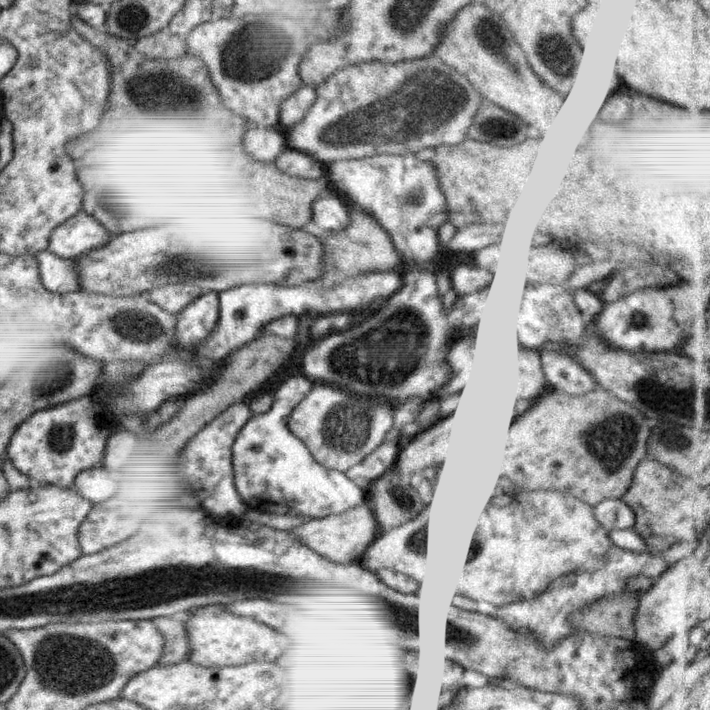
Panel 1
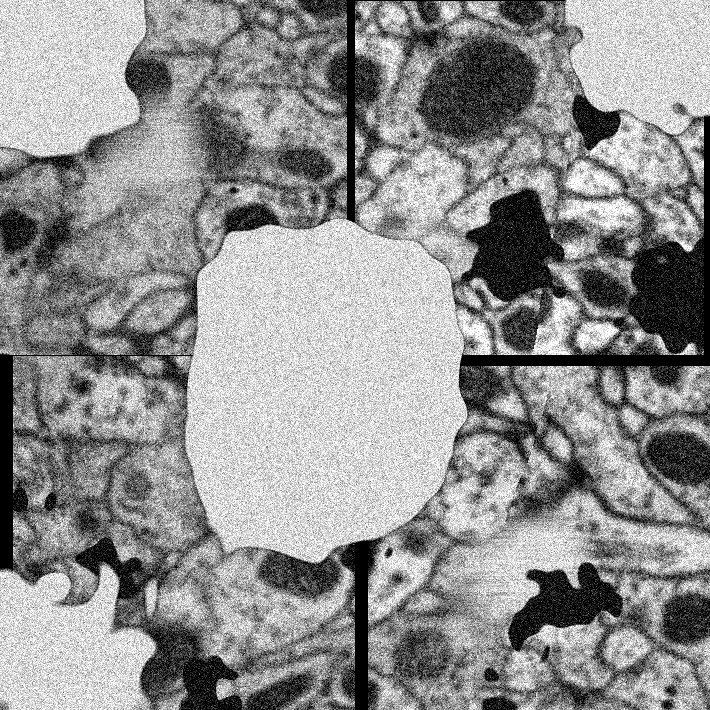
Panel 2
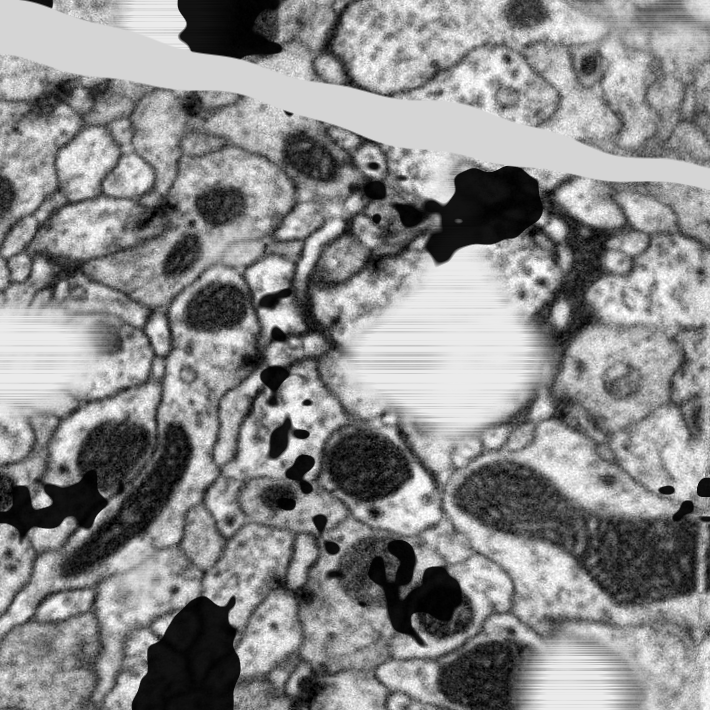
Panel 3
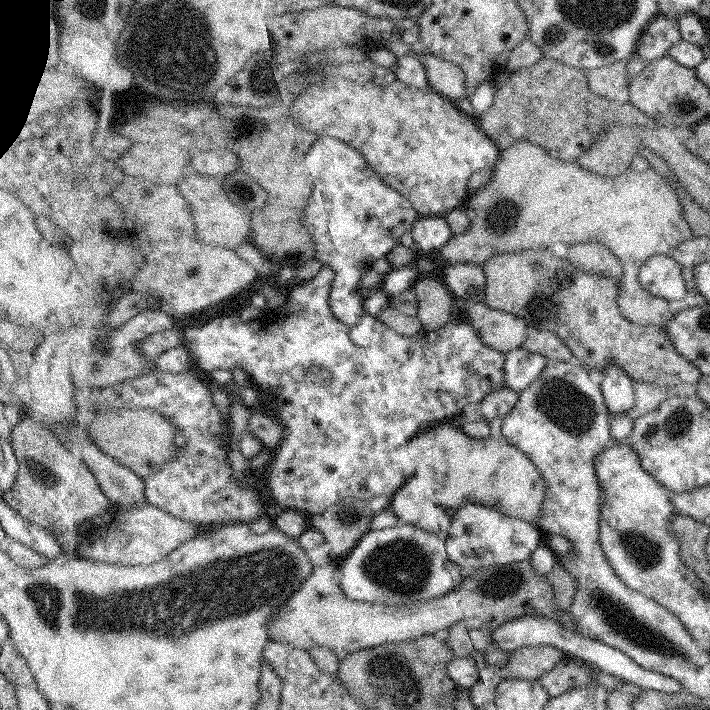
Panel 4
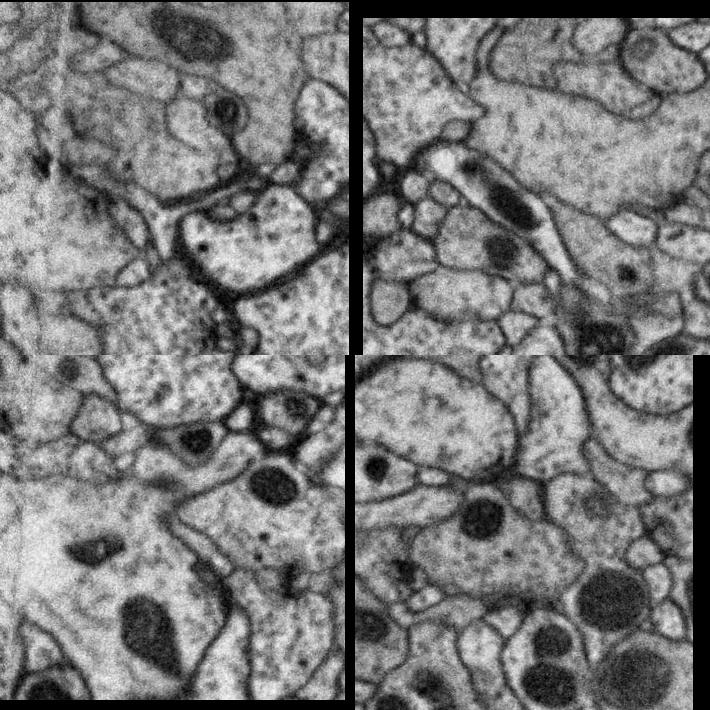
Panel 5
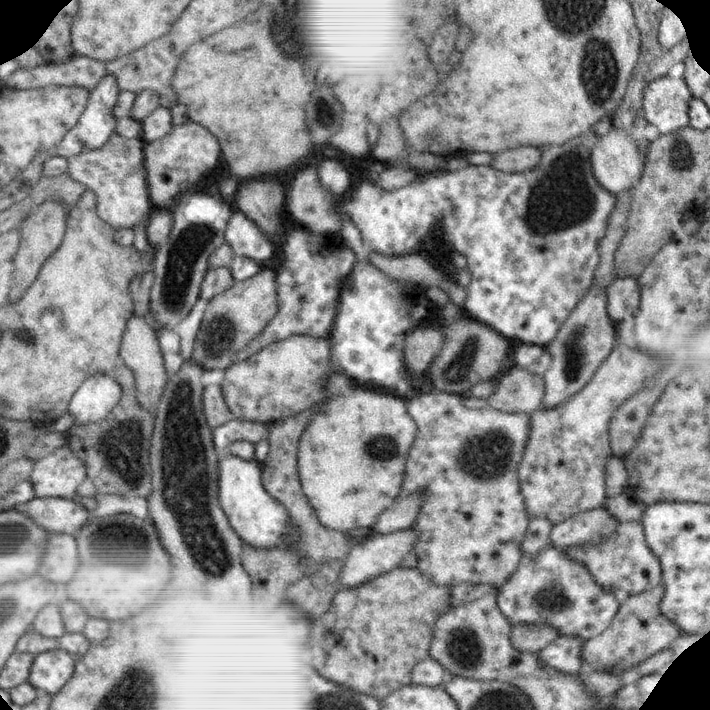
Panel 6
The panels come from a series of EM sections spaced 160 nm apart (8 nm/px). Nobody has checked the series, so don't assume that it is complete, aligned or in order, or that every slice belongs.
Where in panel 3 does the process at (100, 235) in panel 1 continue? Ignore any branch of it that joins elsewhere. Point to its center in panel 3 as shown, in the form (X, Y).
(130, 177)

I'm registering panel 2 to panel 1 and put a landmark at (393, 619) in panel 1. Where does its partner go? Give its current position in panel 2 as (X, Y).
(374, 657)

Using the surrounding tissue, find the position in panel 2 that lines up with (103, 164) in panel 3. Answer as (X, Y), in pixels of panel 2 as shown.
(619, 157)

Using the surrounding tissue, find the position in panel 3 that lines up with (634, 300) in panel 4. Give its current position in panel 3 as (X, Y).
(161, 199)

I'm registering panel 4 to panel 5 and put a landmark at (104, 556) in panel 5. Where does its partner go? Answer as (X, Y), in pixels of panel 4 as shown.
(148, 656)

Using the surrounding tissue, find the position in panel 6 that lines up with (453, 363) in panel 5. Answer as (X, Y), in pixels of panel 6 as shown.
(301, 446)

